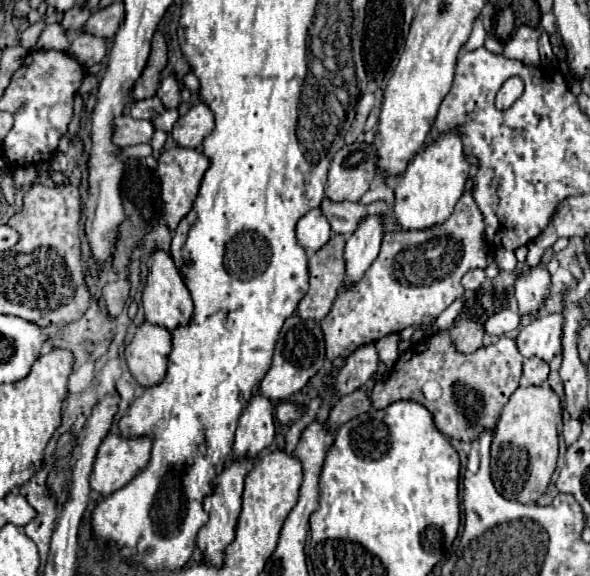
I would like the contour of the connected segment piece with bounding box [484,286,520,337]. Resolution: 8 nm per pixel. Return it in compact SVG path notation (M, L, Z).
M510 286L506 289L508 293L508 307L496 315L492 315L484 327L486 327L486 333L488 335L496 335L496 337L502 337L504 333L510 333L514 331L518 325L520 325L520 314L518 310L518 304L514 295L514 287Z

